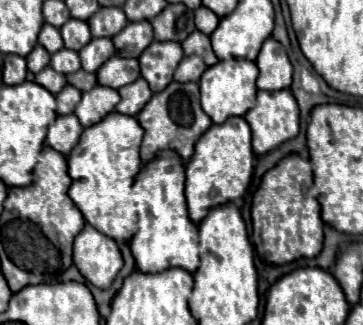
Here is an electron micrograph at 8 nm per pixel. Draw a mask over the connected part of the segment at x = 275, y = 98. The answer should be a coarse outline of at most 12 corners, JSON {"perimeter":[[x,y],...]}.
{"perimeter":[[288,88],[258,92],[244,118],[258,156],[298,136]]}

